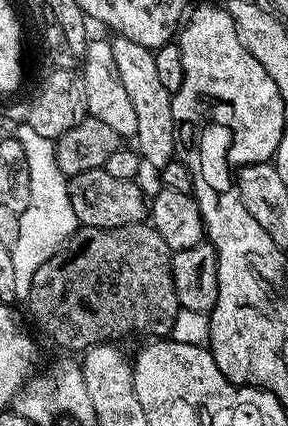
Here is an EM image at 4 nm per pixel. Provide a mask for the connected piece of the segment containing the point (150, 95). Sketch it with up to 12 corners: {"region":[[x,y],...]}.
{"region":[[120,37],[119,81],[135,108],[136,150],[160,169],[175,157],[171,94],[154,52]]}

